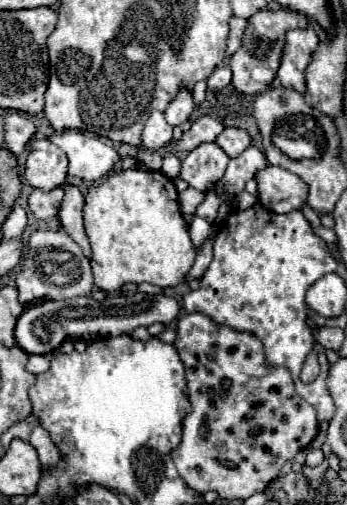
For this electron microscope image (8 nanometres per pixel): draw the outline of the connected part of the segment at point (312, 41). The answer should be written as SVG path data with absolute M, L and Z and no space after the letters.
M313 27L295 29L287 33L285 55L279 67L279 81L283 87L289 87L297 93L305 93L305 67L309 67L309 59L313 59L313 51L317 51L317 35Z

